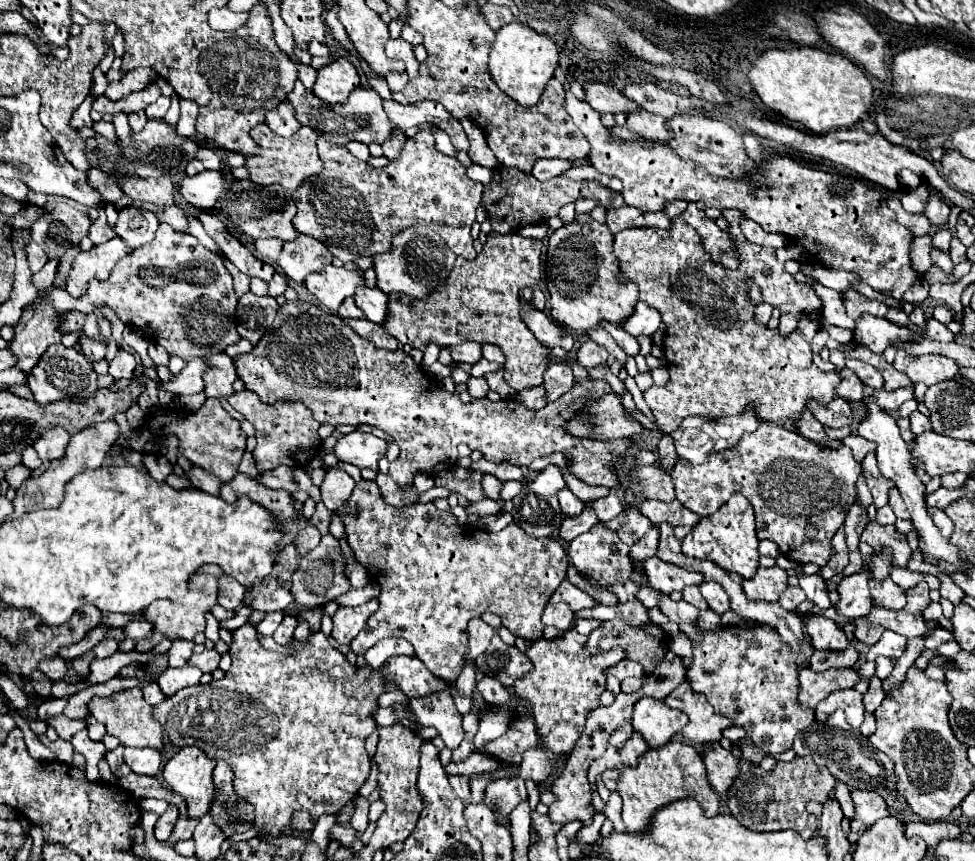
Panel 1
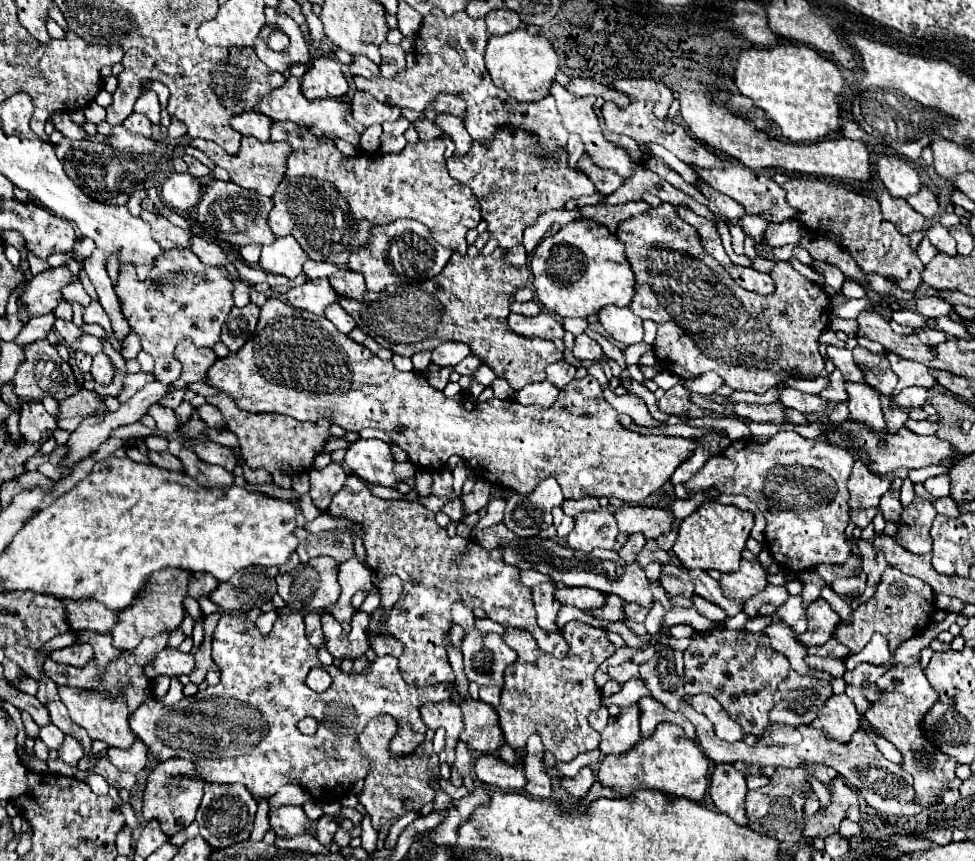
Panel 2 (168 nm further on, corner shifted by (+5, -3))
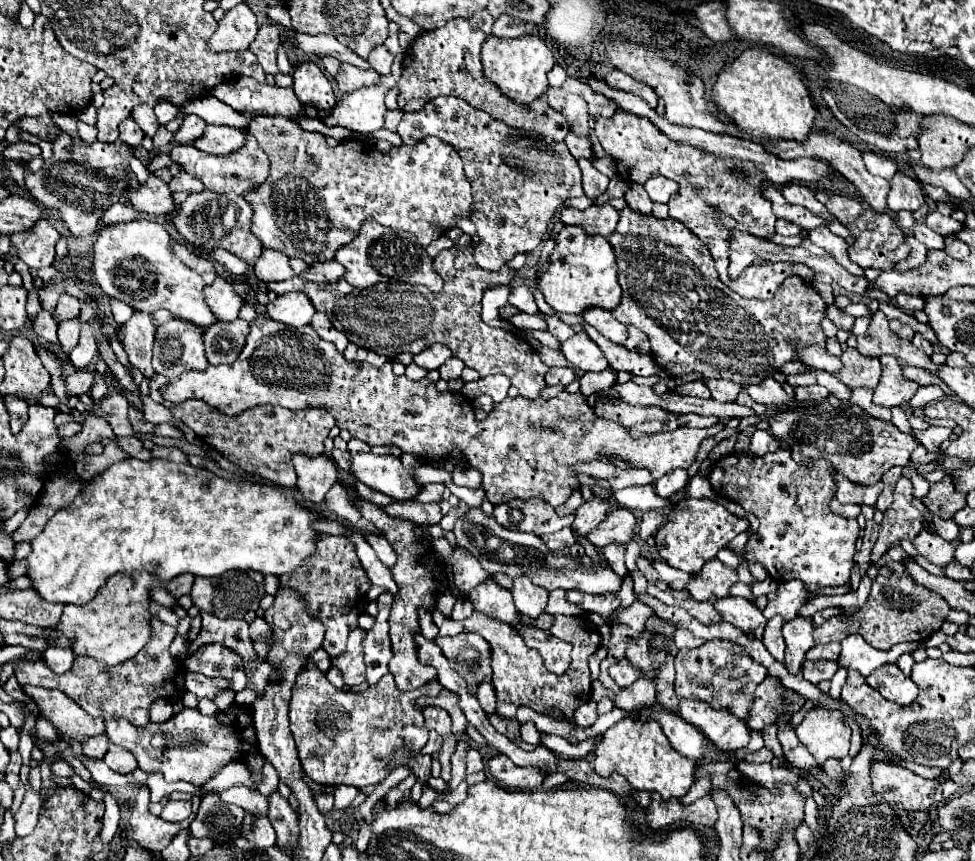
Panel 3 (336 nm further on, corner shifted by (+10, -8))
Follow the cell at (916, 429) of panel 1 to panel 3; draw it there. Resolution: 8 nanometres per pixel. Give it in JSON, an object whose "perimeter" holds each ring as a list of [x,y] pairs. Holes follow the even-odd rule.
{"perimeter":[[[928,427],[926,431],[916,431],[916,439],[918,439],[928,451],[936,451],[936,449],[940,447],[940,443],[950,437],[950,433],[952,433],[950,427]]]}

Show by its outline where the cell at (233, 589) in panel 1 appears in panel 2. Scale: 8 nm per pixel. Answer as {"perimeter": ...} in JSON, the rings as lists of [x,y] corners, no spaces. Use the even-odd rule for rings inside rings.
{"perimeter":[[[195,572],[191,582],[189,582],[189,596],[199,600],[201,596],[211,596],[211,592],[215,590],[215,586],[219,586],[219,582],[215,578],[211,578],[211,574],[205,572]]]}

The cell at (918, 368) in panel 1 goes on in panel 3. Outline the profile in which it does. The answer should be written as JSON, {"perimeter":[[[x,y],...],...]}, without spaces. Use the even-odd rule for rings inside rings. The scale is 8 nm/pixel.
{"perimeter":[[[882,355],[880,363],[882,363],[882,379],[874,389],[874,403],[884,407],[908,403],[914,397],[918,383],[902,377],[902,367],[892,355]]]}

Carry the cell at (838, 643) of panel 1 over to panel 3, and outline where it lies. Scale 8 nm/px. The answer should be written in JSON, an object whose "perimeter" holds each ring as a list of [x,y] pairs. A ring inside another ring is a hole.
{"perimeter":[[[840,643],[830,645],[816,645],[806,653],[808,661],[838,661],[840,655]]]}

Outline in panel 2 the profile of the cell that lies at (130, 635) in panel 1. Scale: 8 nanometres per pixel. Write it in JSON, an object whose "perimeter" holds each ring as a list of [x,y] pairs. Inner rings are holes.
{"perimeter":[[[63,600],[69,610],[69,624],[73,630],[95,630],[99,634],[111,634],[111,626],[119,620],[115,612],[107,610],[99,602],[71,602]]]}

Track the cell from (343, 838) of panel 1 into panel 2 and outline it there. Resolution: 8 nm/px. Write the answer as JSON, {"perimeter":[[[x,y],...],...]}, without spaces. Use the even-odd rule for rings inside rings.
{"perimeter":[[[283,806],[271,812],[269,822],[279,838],[291,838],[291,836],[317,832],[317,822],[309,820],[309,816],[299,806]]]}

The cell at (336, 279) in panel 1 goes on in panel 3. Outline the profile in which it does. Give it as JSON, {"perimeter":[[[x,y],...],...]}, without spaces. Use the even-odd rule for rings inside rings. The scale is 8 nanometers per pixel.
{"perimeter":[[[286,293],[276,297],[266,305],[266,315],[278,323],[286,323],[290,327],[308,325],[316,309],[304,293]]]}

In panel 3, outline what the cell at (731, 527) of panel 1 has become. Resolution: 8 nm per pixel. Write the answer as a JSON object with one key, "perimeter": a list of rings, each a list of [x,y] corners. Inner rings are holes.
{"perimeter":[[[682,499],[678,501],[672,511],[666,515],[666,523],[656,531],[654,541],[658,547],[660,557],[686,573],[698,573],[706,561],[714,559],[716,553],[726,547],[738,533],[750,527],[748,519],[736,517],[724,505],[712,499]]]}

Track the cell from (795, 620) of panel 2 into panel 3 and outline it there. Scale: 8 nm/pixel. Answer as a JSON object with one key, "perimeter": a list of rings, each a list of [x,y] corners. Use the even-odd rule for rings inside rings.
{"perimeter":[[[782,617],[770,619],[766,625],[766,631],[764,631],[764,639],[762,639],[768,653],[780,663],[784,663],[784,651],[786,651],[786,643],[782,639],[782,625],[784,625]]]}

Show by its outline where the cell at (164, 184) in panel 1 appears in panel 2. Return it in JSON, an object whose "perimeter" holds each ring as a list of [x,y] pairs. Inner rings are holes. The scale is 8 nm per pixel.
{"perimeter":[[[141,210],[141,218],[147,220],[151,228],[151,234],[155,238],[155,242],[159,242],[161,248],[173,248],[173,246],[189,246],[189,232],[171,224],[167,218],[151,212],[151,210]]]}

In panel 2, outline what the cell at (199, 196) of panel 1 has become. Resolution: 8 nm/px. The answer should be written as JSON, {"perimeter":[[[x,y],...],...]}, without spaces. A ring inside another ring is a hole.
{"perimeter":[[[189,172],[185,174],[173,174],[163,184],[163,200],[165,204],[175,212],[189,212],[199,204],[199,198],[203,194],[203,186],[199,178],[193,178]]]}

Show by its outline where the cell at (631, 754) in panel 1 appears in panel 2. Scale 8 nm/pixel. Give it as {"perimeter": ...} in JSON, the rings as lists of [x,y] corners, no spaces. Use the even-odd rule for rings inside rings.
{"perimeter":[[[623,708],[617,718],[611,718],[607,728],[601,732],[601,752],[607,754],[625,754],[639,742],[639,708]]]}

